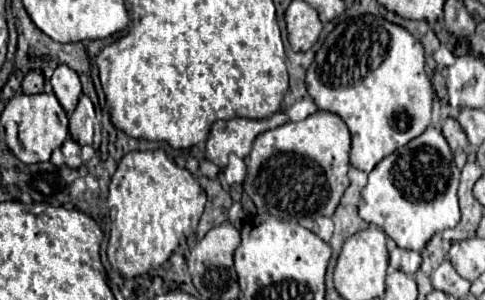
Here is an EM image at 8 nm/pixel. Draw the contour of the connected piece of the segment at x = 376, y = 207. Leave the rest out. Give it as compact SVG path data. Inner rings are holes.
M429 127L423 135L409 141L405 147L387 155L371 173L367 185L361 189L359 217L367 223L381 227L401 249L423 251L427 241L443 229L451 229L459 223L459 203L457 203L457 185L459 169L453 163L451 149L437 127Z

